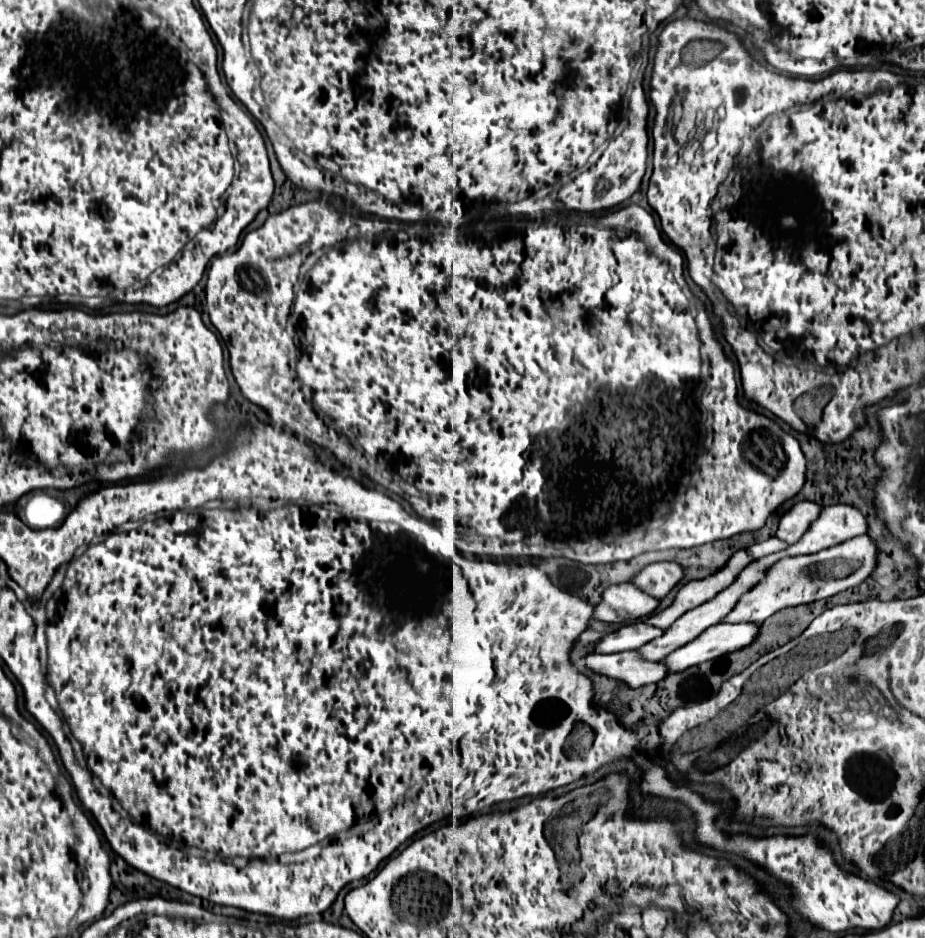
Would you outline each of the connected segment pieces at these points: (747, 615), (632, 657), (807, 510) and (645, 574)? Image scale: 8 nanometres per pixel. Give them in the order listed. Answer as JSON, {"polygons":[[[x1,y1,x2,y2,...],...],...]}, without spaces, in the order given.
{"polygons":[[[868,534,856,536,852,540,846,540,838,546,826,548,826,550,810,554,810,556,784,558,768,570,768,576,756,588,752,588,748,594,744,594,740,598,740,602,724,618,724,622,762,624,768,616,776,614,782,608,810,604,810,602,816,602,822,598,830,598,848,588,854,588,856,584,862,584,874,572,876,558,878,558,878,546]],[[636,650,616,652,616,654,590,654,586,656,586,666,598,674,626,682,630,688,640,688,650,682,660,682,668,668,664,662,644,660]],[[798,502,782,516,776,536,788,544,796,544,796,540,800,540,800,536,804,536,804,532,810,528,812,520,816,520,820,508,822,506,816,502]],[[654,562,636,574,632,578,632,584,636,584,640,590,648,592,650,596,662,600,682,578,684,578,684,568,680,564]]]}

